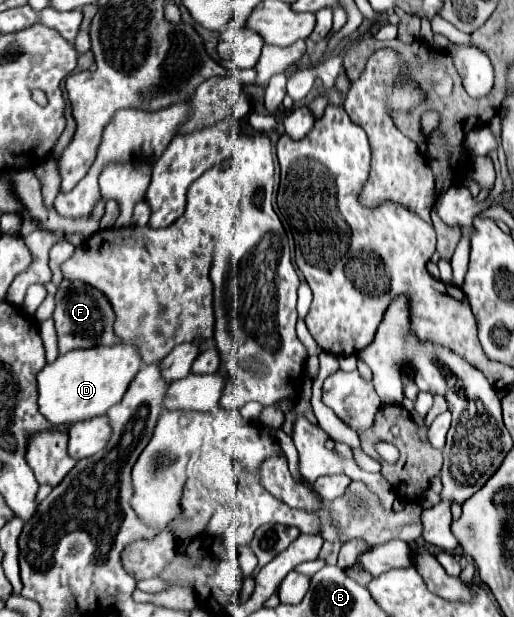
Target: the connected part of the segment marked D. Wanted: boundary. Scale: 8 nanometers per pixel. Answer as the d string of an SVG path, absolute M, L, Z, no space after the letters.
M119 342L113 346L95 346L95 348L79 348L71 350L65 356L59 356L53 364L47 364L37 374L37 386L39 386L39 412L51 422L51 424L73 424L79 420L87 420L91 416L105 414L113 404L117 404L123 398L123 392L127 392L129 382L133 380L135 372L141 368L141 356L139 348L133 342Z

